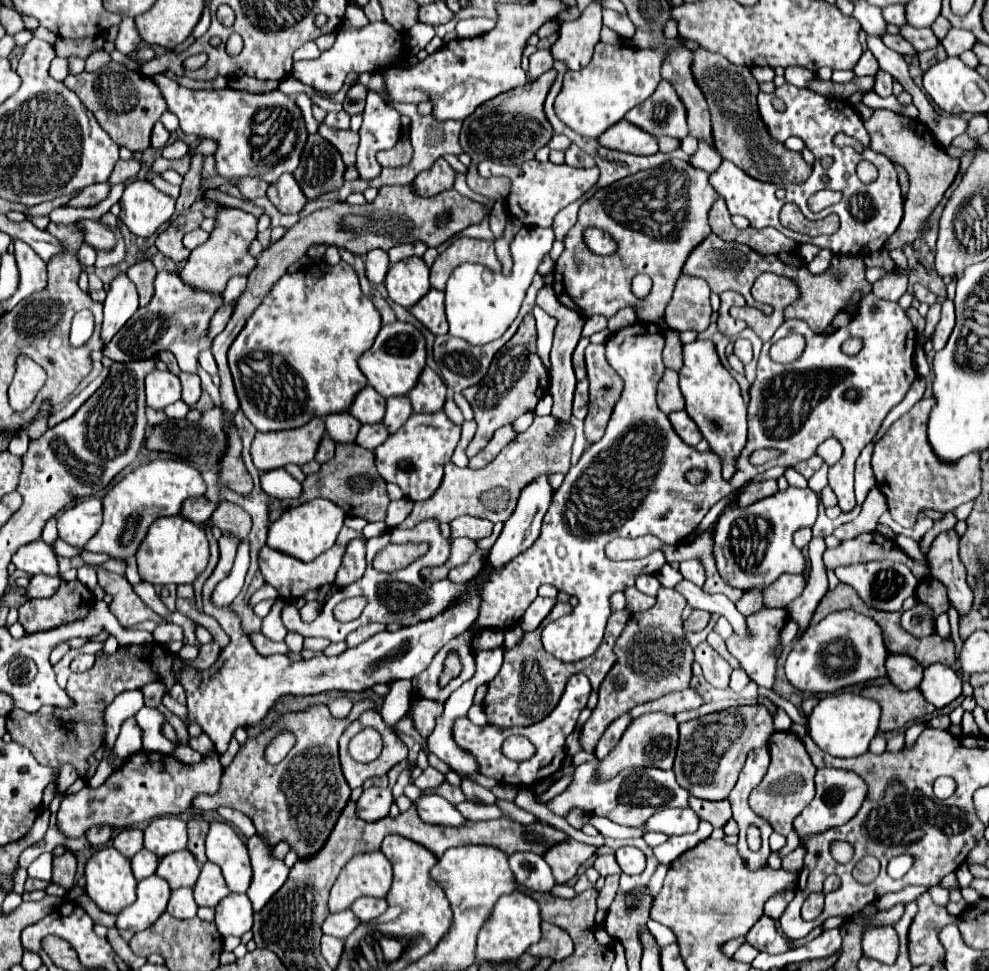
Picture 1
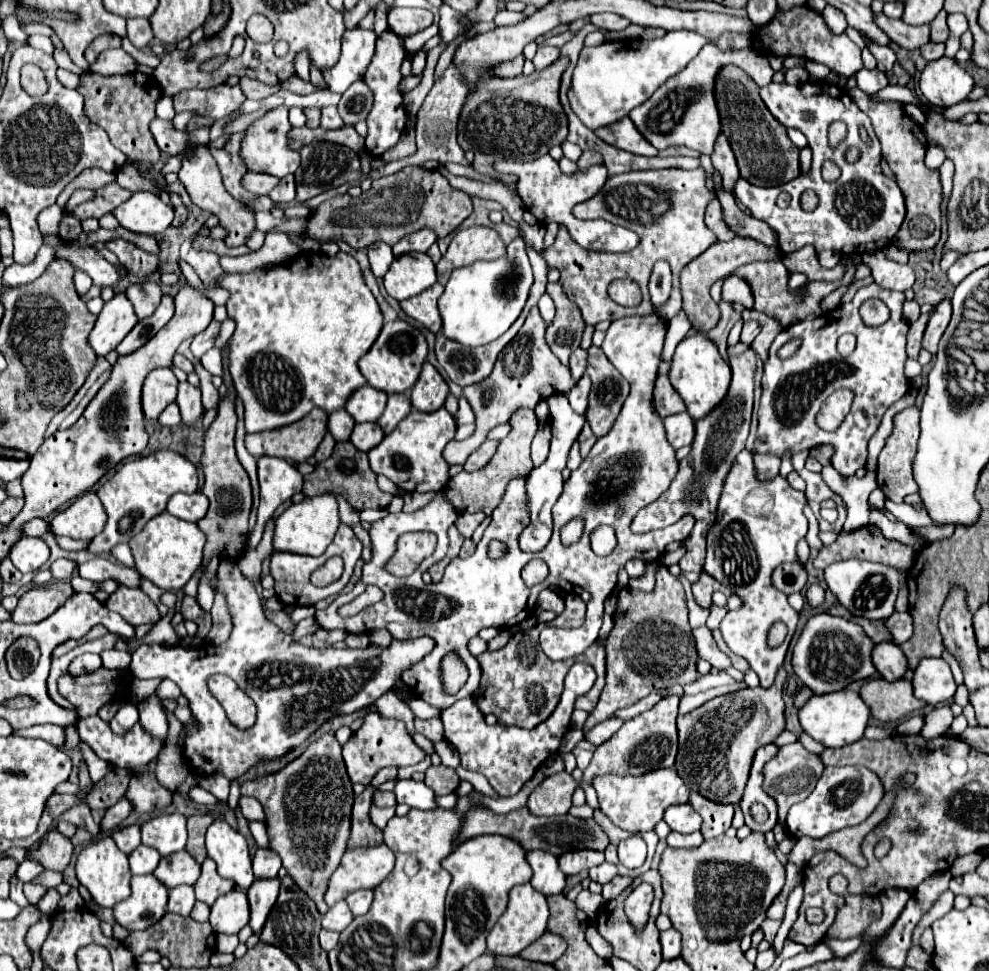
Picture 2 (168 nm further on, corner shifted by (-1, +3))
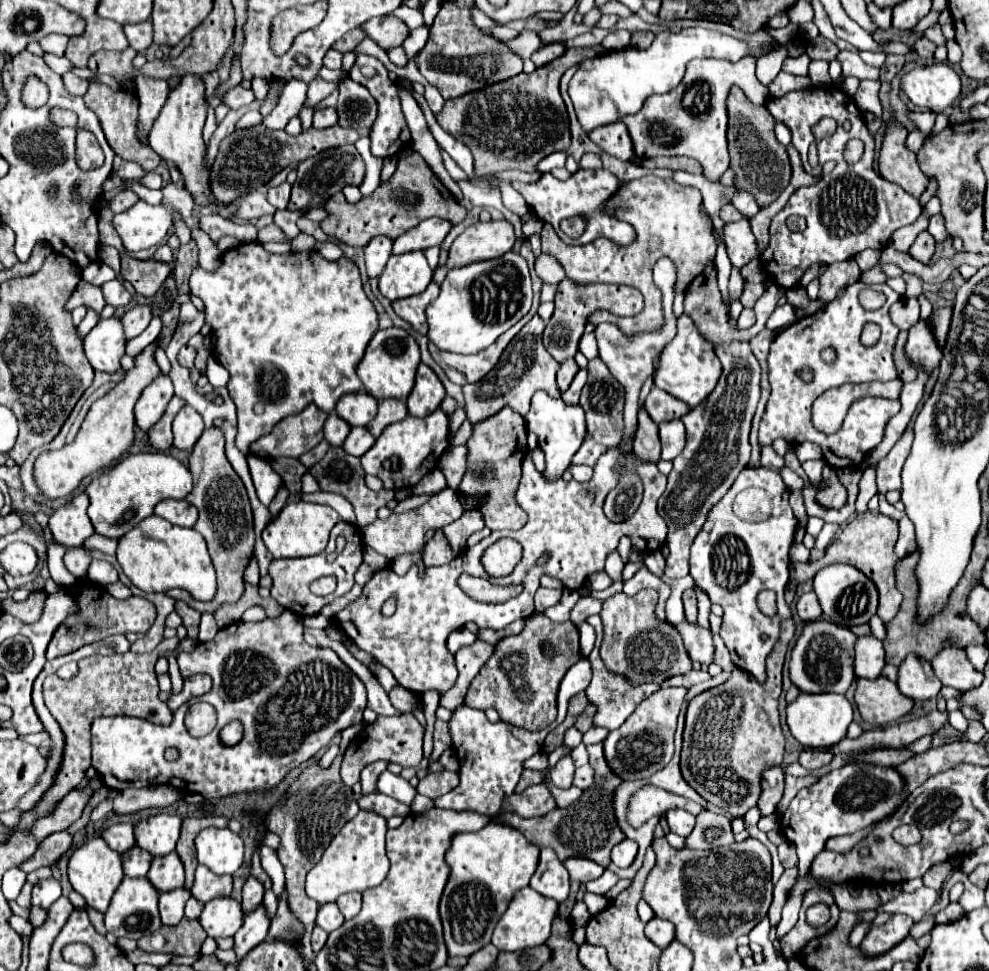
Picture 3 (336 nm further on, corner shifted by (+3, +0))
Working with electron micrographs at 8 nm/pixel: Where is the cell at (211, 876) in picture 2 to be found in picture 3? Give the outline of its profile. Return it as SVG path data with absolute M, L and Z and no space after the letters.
M197 866L191 894L199 902L205 904L205 902L209 902L213 898L229 896L231 894L231 888L233 888L231 876L215 876L211 870L207 870L207 866Z

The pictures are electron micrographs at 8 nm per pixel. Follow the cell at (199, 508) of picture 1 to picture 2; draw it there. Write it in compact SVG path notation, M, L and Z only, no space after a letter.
M199 491L197 493L191 493L191 495L185 495L185 493L175 493L169 503L167 503L167 511L183 521L191 521L191 523L197 523L199 519L203 519L203 515L207 513L207 497L201 495Z

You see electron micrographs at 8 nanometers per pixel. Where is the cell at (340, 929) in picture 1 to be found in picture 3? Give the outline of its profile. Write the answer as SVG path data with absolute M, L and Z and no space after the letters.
M323 904L317 912L317 926L323 928L325 932L333 932L335 928L339 928L345 922L343 914L339 912L337 904Z

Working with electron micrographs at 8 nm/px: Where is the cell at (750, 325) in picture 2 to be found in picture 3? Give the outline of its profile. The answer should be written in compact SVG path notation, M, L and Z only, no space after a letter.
M743 308L739 320L737 320L737 328L739 330L745 330L745 328L751 328L755 324L755 312L753 308Z

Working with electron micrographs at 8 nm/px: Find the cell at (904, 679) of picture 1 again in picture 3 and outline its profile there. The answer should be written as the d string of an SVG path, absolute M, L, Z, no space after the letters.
M861 636L855 644L855 674L857 678L875 680L885 668L883 642L875 636Z

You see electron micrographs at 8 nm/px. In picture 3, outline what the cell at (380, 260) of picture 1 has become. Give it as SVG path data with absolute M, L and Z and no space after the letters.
M375 236L367 246L365 246L365 266L369 278L381 276L389 256L391 256L391 246L393 242L385 236Z

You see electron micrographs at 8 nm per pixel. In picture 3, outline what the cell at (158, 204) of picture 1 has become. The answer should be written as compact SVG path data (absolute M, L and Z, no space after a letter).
M139 200L129 210L115 214L111 222L127 252L159 246L173 224L165 206L151 206L143 200Z

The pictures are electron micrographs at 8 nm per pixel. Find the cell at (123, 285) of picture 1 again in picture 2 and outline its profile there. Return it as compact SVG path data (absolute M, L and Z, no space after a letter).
M119 293L105 303L87 341L98 356L105 357L125 339L125 335L135 327L135 323L137 319L135 311L131 311L129 299Z

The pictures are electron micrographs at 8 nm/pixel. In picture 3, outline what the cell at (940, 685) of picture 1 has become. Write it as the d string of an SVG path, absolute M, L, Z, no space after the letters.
M909 654L899 666L899 690L913 700L931 700L939 696L941 682L935 676L929 660Z

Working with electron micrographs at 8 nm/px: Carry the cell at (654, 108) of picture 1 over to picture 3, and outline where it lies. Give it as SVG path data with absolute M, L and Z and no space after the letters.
M695 58L687 64L683 82L659 96L647 98L637 114L625 116L623 122L629 128L635 154L639 158L653 156L689 156L701 162L705 178L717 182L719 176L729 168L727 152L727 94L731 86L739 86L747 98L755 104L765 104L769 88L763 86L755 76L755 58L743 58L739 62L727 62L717 58Z

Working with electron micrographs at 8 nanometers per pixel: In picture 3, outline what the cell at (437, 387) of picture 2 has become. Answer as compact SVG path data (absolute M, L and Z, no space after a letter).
M419 364L415 388L411 390L411 394L407 398L409 414L427 416L439 408L443 398L445 398L445 388L443 388L441 380L435 376L435 372L429 366Z

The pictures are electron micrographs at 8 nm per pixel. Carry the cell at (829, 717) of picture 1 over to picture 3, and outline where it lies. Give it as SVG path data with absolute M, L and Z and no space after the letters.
M801 692L795 702L787 706L787 724L791 734L809 748L825 748L841 742L853 722L853 706L843 694L805 694Z

